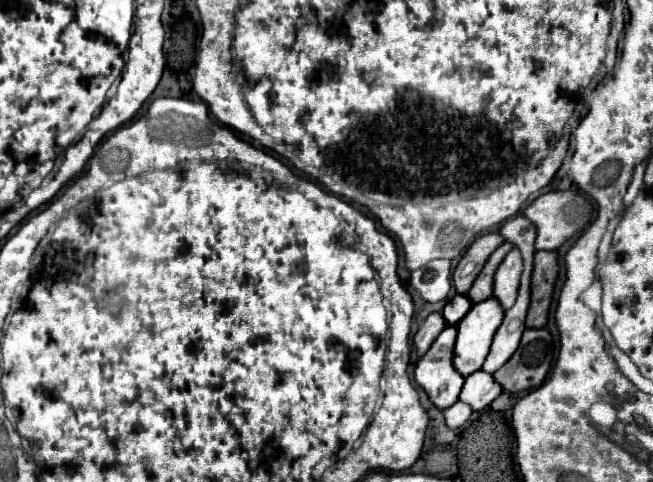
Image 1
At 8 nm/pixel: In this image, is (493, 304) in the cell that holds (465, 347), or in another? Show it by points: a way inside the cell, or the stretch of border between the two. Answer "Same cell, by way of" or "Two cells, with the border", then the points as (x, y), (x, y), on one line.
Same cell, by way of (477, 324)

